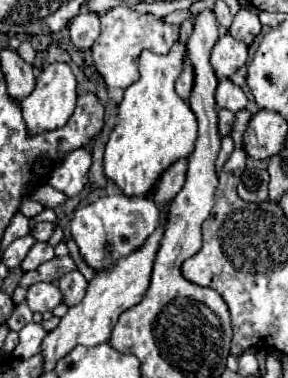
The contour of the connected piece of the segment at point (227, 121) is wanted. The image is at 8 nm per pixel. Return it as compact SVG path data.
M220 109L218 111L218 129L220 129L220 135L228 137L232 133L232 127L234 127L234 113Z

